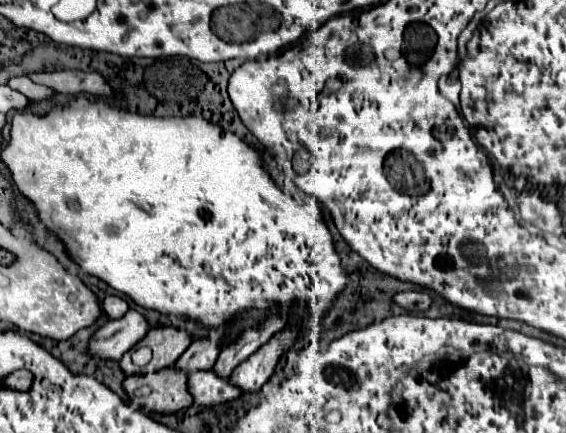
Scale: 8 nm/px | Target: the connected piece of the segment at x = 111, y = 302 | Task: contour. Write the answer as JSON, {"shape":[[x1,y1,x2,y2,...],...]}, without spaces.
{"shape":[[105,297,103,299,103,303,101,303,101,307,103,307,103,313,109,317,109,319,119,319,119,317,123,317,125,313,127,313,127,303,121,299,121,297]]}

